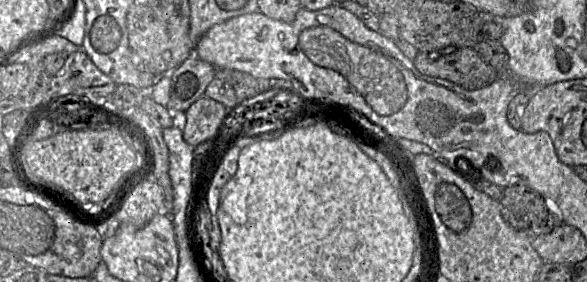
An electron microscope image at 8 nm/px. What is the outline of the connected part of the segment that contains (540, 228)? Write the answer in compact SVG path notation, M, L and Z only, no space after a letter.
M514 184L503 188L499 204L505 222L531 238L549 234L565 224L562 215L552 212L545 198L527 185Z

